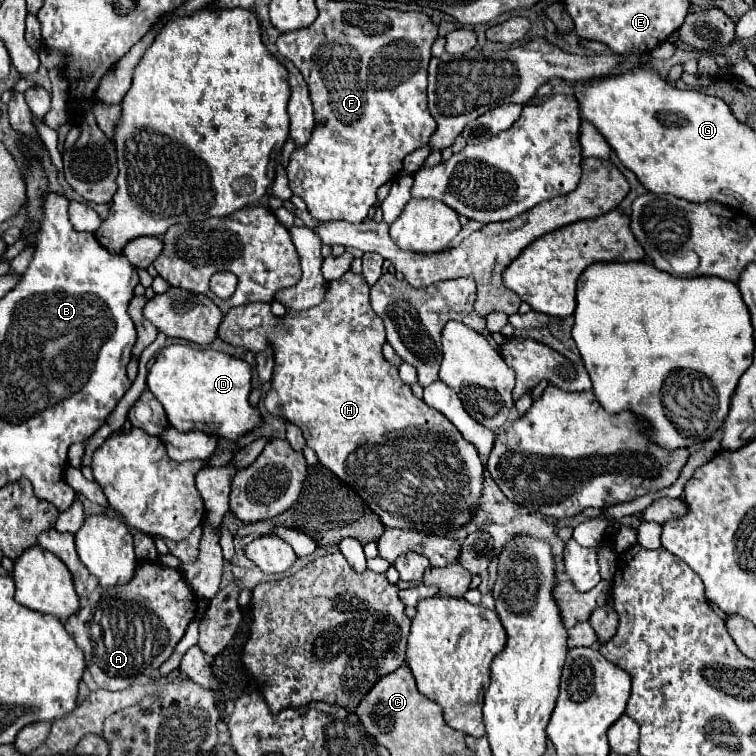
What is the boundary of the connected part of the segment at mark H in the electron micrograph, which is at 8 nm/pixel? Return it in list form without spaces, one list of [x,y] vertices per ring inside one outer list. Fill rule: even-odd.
[[[345,272],[339,280],[329,282],[325,300],[319,306],[275,318],[269,304],[255,302],[243,306],[245,314],[257,314],[257,318],[261,318],[261,324],[251,330],[253,336],[237,336],[239,326],[231,318],[225,318],[219,328],[219,338],[251,352],[261,352],[267,344],[275,346],[273,386],[264,398],[267,412],[283,416],[301,430],[307,430],[303,436],[307,446],[317,452],[319,462],[347,486],[353,486],[381,518],[385,528],[409,528],[443,536],[475,518],[483,498],[485,466],[475,446],[467,442],[441,412],[435,412],[435,408],[415,398],[411,386],[403,384],[399,378],[397,368],[383,358],[381,346],[385,342],[385,328],[381,318],[371,310],[369,290],[371,286],[363,274]],[[407,426],[415,426],[415,434],[405,434]]]

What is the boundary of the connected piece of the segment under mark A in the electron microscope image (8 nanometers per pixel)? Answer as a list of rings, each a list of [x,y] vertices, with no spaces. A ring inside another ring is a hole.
[[[51,528],[39,534],[39,544],[59,556],[73,574],[79,608],[67,618],[65,628],[71,636],[75,636],[75,642],[85,652],[87,668],[97,686],[105,690],[125,690],[141,676],[153,676],[155,670],[171,656],[175,644],[183,638],[197,612],[197,598],[187,586],[181,570],[139,562],[135,578],[127,586],[103,590],[103,586],[99,586],[99,582],[83,570],[75,552],[73,534],[61,534]],[[127,632],[131,632],[131,636],[127,636]]]

